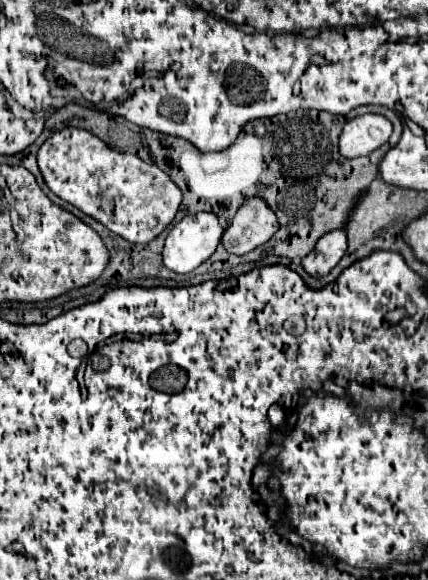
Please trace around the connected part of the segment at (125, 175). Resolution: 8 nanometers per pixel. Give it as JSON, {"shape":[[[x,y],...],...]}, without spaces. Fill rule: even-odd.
{"shape":[[[63,128],[49,136],[39,148],[37,164],[53,194],[83,212],[91,212],[93,218],[131,244],[149,244],[157,238],[173,222],[181,204],[181,190],[163,170],[137,156],[109,148],[83,128]],[[109,186],[117,188],[119,194],[113,202],[113,212],[105,214],[95,194]]]}

